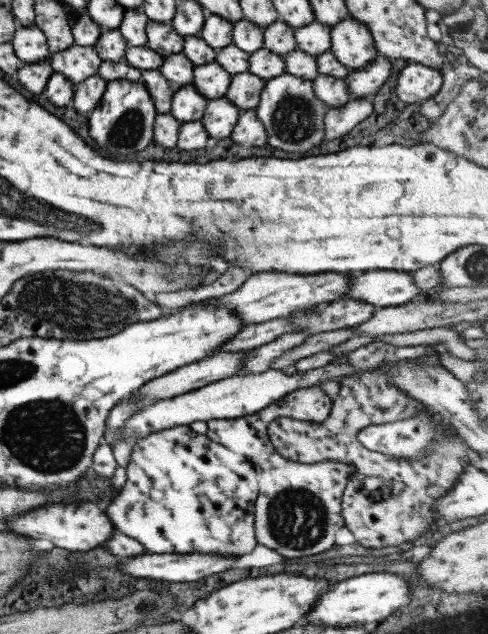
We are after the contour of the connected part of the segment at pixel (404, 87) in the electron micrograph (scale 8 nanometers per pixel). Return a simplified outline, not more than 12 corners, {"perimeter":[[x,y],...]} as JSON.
{"perimeter":[[407,62],[394,92],[406,104],[421,103],[441,88],[441,72]]}

